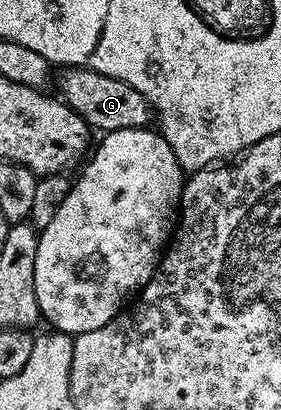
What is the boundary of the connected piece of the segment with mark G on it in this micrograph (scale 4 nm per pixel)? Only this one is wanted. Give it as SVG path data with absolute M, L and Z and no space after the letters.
M63 67L58 72L59 91L64 103L73 108L87 122L88 128L99 130L99 133L116 131L117 129L133 129L147 127L153 119L149 101L133 89L133 85L125 85L117 77L109 77L105 73L97 73L88 67Z

